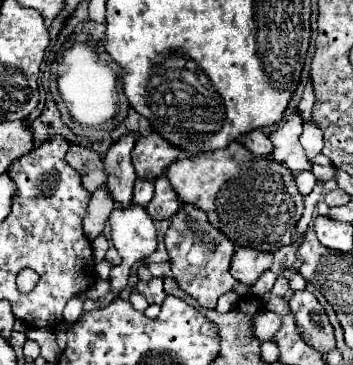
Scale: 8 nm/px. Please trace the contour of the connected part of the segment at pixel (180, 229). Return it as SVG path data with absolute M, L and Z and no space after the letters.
M180 207L180 211L172 217L172 225L166 233L166 249L172 263L172 273L176 283L184 293L194 297L202 307L216 307L220 295L228 293L236 279L232 279L228 267L234 255L234 243L224 239L216 227L212 227L204 215L204 211L196 207Z

